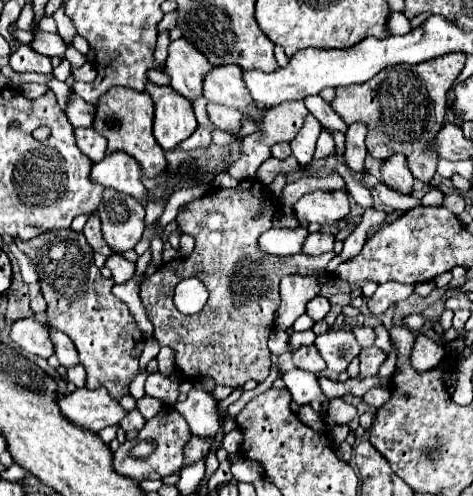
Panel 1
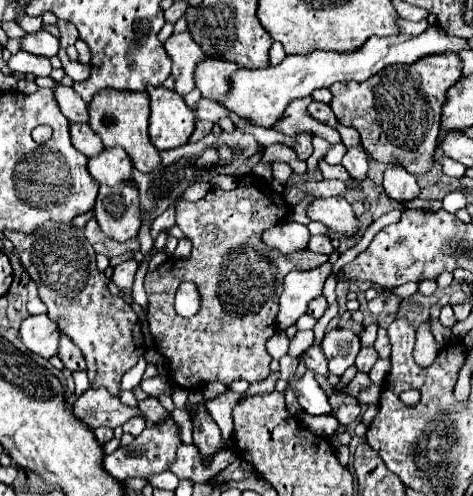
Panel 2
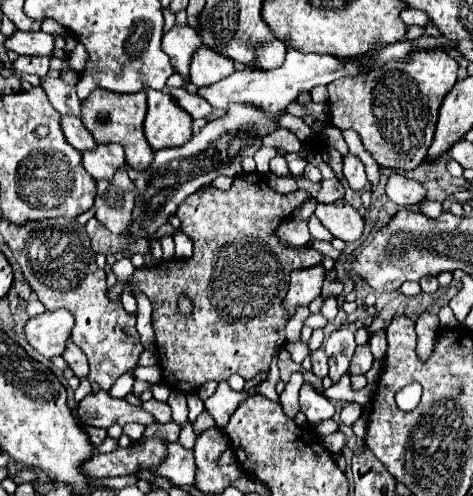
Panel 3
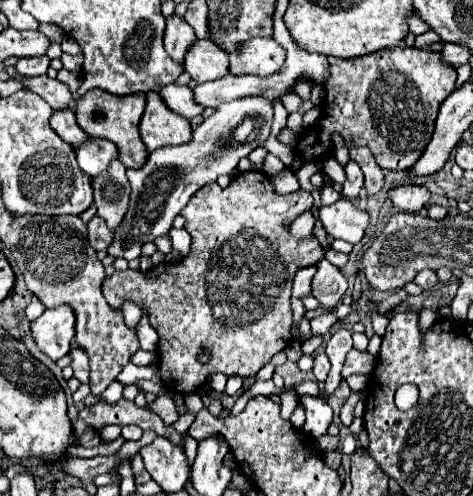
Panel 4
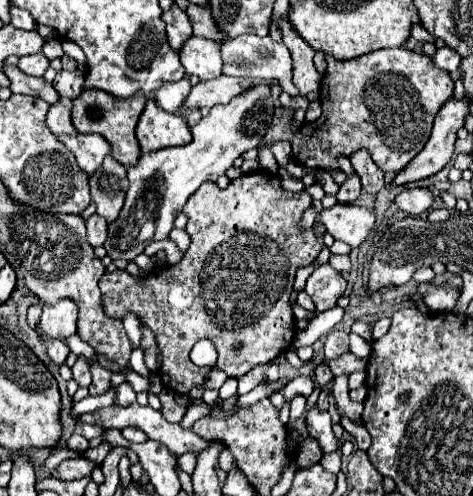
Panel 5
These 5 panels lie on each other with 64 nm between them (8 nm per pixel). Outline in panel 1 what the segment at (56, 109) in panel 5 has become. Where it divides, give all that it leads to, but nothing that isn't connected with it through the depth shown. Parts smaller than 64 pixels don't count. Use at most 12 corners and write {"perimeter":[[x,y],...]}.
{"perimeter":[[94,128],[74,130],[78,148],[98,162],[106,140]]}

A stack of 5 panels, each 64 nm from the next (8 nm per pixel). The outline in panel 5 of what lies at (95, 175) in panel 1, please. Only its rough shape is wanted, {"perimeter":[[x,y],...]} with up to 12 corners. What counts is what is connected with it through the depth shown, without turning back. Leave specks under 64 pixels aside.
{"perimeter":[[96,134],[58,136],[82,172],[100,168],[110,144]]}

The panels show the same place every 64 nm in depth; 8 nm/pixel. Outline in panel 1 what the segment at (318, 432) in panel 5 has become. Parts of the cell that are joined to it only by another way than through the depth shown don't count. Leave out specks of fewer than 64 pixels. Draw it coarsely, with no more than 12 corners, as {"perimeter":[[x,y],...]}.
{"perimeter":[[290,370],[282,380],[296,404],[328,410],[316,374]]}

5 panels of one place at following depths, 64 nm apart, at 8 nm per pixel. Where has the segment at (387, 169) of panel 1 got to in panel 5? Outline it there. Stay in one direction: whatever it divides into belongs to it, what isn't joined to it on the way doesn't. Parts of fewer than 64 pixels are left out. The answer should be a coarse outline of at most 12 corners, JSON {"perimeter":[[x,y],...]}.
{"perimeter":[[428,188],[402,190],[396,206],[420,216],[434,204]]}

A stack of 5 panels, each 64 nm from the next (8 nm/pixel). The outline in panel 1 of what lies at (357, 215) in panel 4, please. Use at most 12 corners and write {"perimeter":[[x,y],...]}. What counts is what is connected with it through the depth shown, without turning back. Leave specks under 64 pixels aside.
{"perimeter":[[342,190],[306,194],[298,218],[338,224],[350,212]]}

